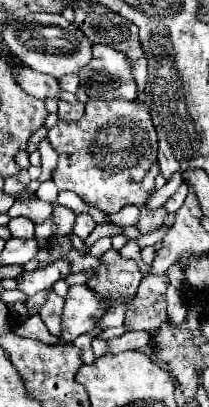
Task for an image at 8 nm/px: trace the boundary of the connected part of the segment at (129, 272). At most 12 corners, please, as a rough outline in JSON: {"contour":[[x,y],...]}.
{"contour":[[109,249],[87,287],[109,309],[95,321],[105,331],[125,323],[125,299],[142,279],[137,263]]}

